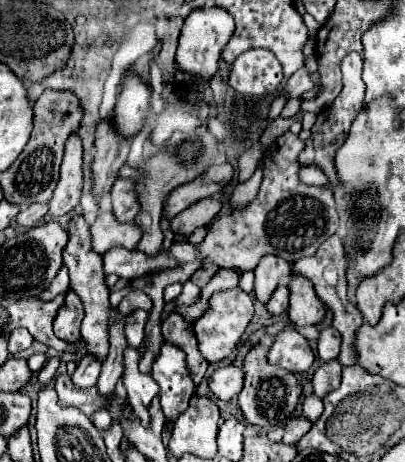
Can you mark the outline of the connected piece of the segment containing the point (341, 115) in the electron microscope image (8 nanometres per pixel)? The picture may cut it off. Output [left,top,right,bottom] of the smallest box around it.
[299,52,365,189]

